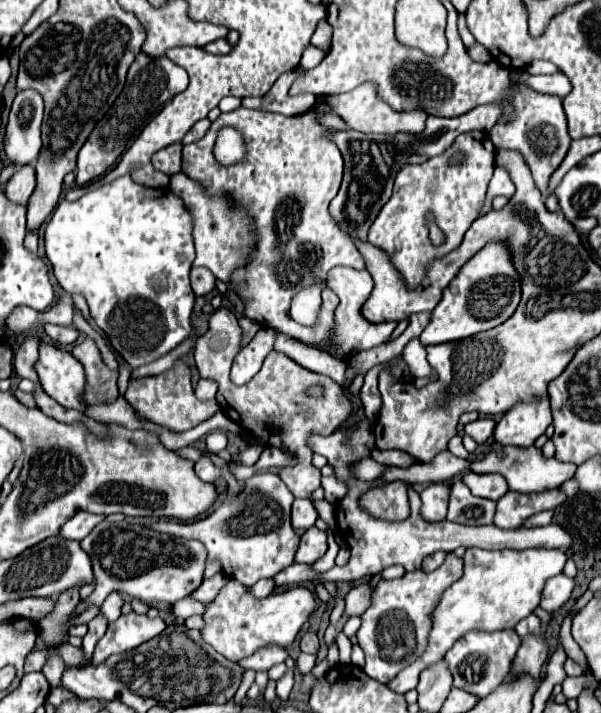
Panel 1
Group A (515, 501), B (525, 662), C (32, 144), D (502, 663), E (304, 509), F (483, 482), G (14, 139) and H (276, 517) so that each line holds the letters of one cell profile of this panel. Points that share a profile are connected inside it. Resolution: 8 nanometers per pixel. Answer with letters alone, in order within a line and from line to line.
A
B
C G
D
E
F
H

